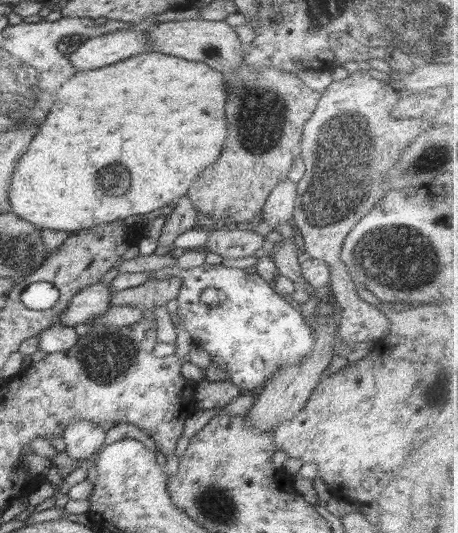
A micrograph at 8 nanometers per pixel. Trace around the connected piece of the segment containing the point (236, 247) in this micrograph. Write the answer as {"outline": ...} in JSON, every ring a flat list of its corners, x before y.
{"outline":[[228,227,209,231,206,248,222,259,238,259,253,256,256,250,262,249,264,236,255,230,232,230]]}

